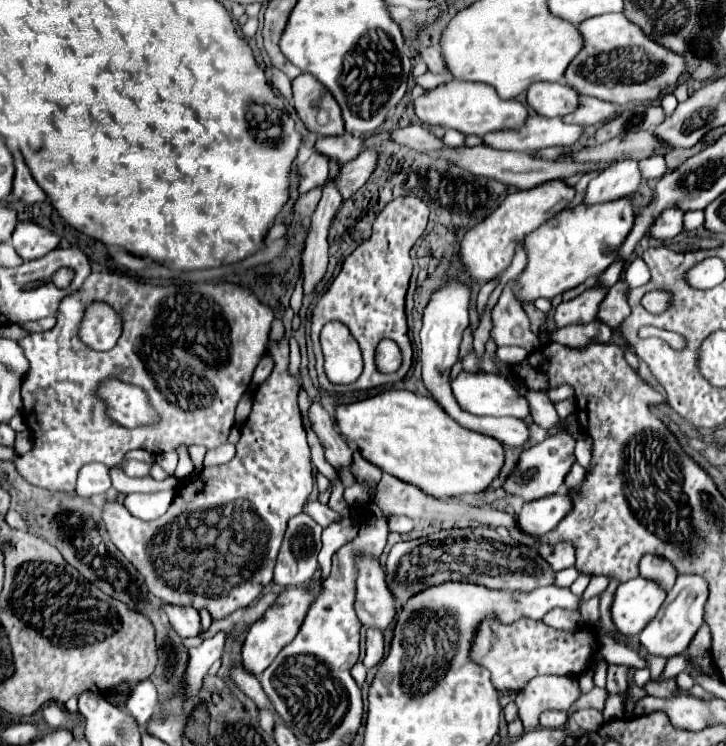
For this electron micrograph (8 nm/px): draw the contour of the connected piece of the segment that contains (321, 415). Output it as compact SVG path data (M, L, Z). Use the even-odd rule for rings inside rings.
M312 402L312 406L310 406L310 420L312 420L314 432L318 434L322 446L324 446L326 460L334 468L350 466L354 450L348 446L348 442L342 438L342 434L338 432L338 428L332 422L332 418L328 416L328 412L318 402Z

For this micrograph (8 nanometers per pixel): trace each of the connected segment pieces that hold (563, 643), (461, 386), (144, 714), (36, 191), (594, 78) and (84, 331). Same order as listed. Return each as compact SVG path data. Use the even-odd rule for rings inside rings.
M488 616L478 624L470 646L470 660L484 666L492 674L492 684L496 690L520 692L538 674L558 674L558 676L578 676L590 662L592 654L598 652L596 630L590 626L580 626L572 630L558 630L542 620L524 618L514 624L502 624L498 616Z
M462 372L452 382L452 392L458 404L476 416L514 416L514 418L528 418L530 406L528 400L514 388L514 384L498 374L478 374L478 372Z
M152 680L138 682L126 700L126 710L130 712L130 716L138 720L140 726L146 726L146 722L154 716L156 706L158 706L158 692Z
M12 148L12 156L14 156L14 166L16 166L16 174L14 174L14 186L12 186L12 194L16 198L20 198L22 202L34 204L34 202L42 202L46 200L46 194L42 192L42 188L36 184L36 180L32 178L28 166L24 164L24 158L20 154L18 148Z
M624 14L594 16L584 20L578 28L586 46L568 66L564 82L584 96L594 96L620 106L630 102L658 102L666 94L666 88L678 84L678 78L686 72L684 54L658 44Z
M96 302L88 307L80 324L79 337L96 351L111 350L122 333L122 319L108 304Z

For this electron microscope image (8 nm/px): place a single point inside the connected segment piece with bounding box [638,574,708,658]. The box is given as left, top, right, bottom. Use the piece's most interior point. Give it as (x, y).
(682, 613)

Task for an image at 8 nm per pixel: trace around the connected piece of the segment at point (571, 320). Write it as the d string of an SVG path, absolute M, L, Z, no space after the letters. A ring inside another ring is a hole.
M594 284L590 288L586 288L580 296L568 300L568 302L560 302L554 310L554 320L556 324L568 326L568 324L586 324L592 322L598 314L598 308L602 304L602 300L606 298L606 286Z

